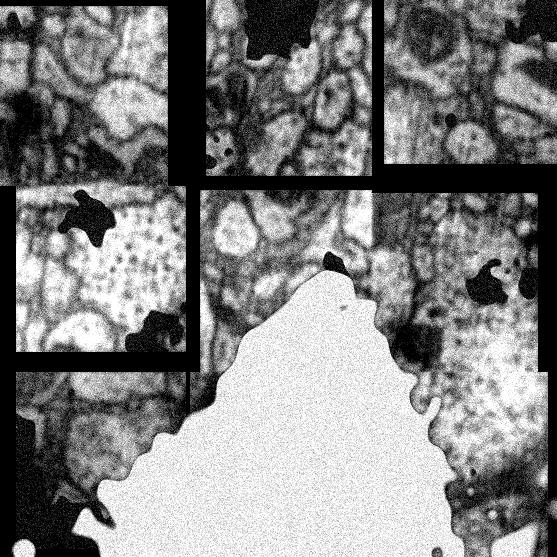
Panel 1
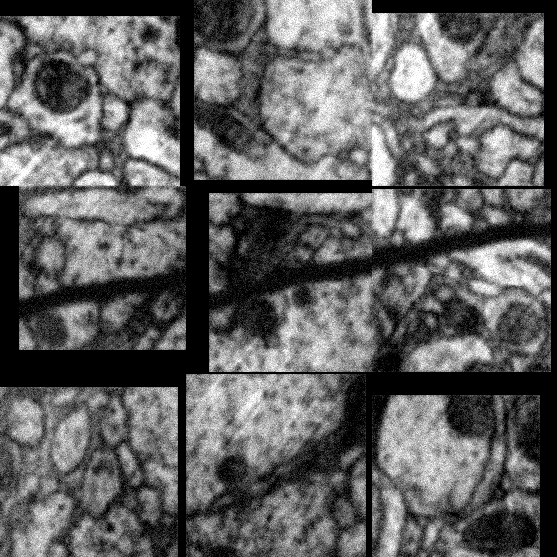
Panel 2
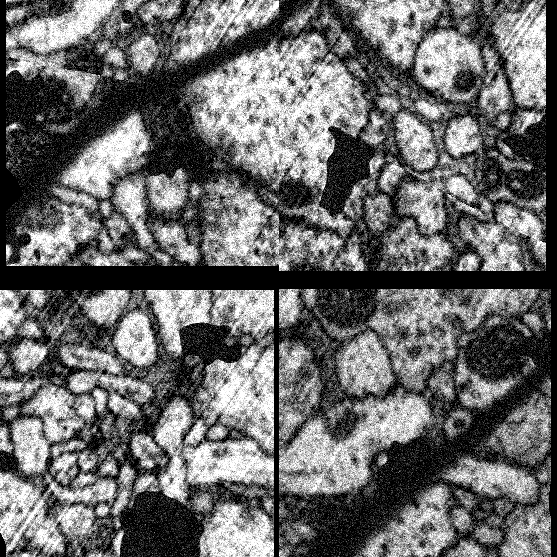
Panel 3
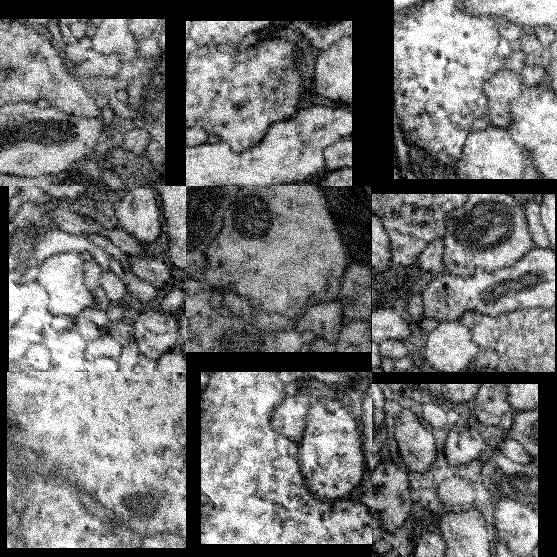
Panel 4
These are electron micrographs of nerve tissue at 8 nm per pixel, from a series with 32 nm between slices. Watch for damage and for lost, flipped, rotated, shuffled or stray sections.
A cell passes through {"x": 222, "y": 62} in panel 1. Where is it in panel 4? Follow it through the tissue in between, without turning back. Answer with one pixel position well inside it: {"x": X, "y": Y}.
{"x": 513, "y": 449}

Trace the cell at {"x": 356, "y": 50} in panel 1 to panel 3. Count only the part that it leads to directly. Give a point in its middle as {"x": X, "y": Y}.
{"x": 376, "y": 132}

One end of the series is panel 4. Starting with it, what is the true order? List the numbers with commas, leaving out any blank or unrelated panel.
4, 3, 2, 1

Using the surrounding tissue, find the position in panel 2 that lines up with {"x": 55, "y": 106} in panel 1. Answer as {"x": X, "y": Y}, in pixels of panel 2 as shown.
{"x": 449, "y": 265}

